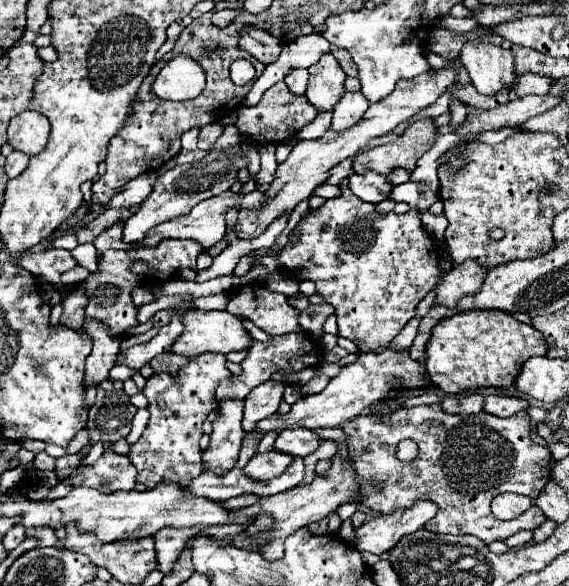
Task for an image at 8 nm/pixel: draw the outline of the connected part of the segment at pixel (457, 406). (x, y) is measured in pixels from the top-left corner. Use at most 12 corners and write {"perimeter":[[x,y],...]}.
{"perimeter":[[480,394],[446,396],[440,406],[448,414],[482,412]]}

